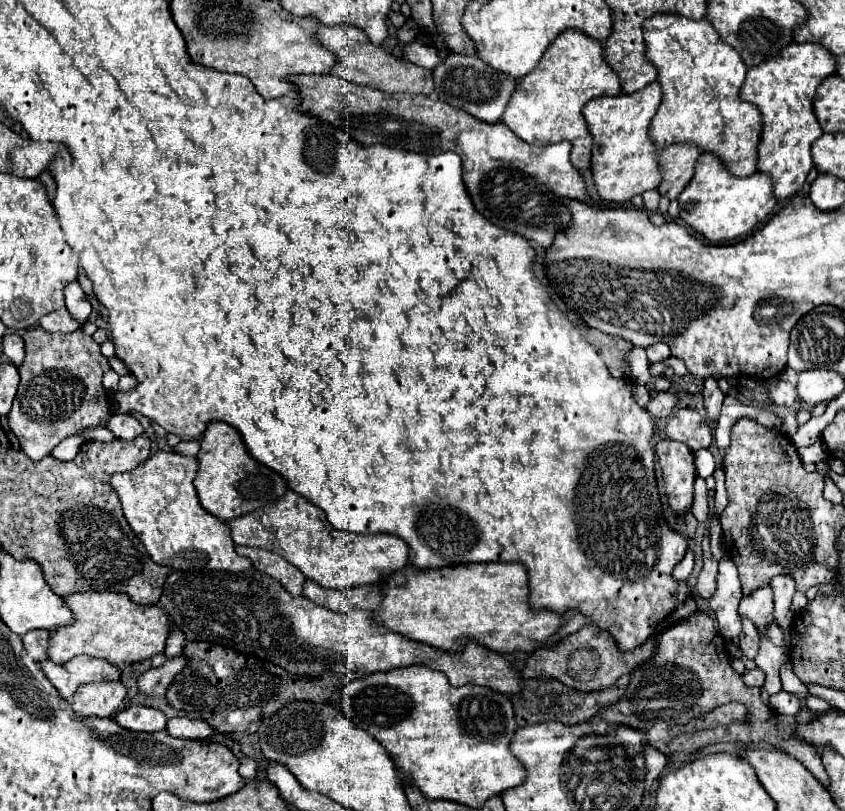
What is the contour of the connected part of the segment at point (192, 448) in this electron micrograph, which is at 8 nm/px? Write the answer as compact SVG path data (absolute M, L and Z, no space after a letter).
M190 439L190 441L180 441L176 447L174 447L174 453L180 453L180 455L188 455L188 457L194 457L200 449L200 443Z

